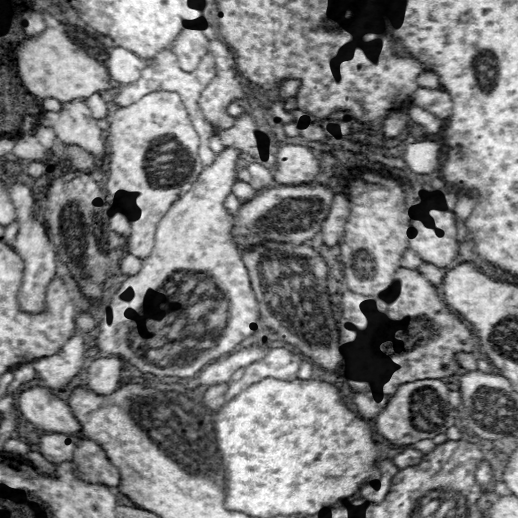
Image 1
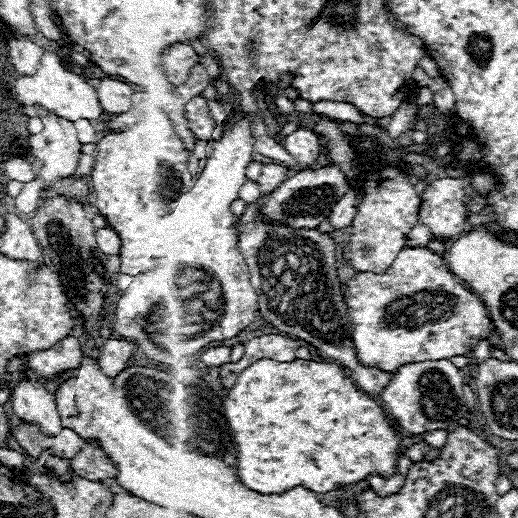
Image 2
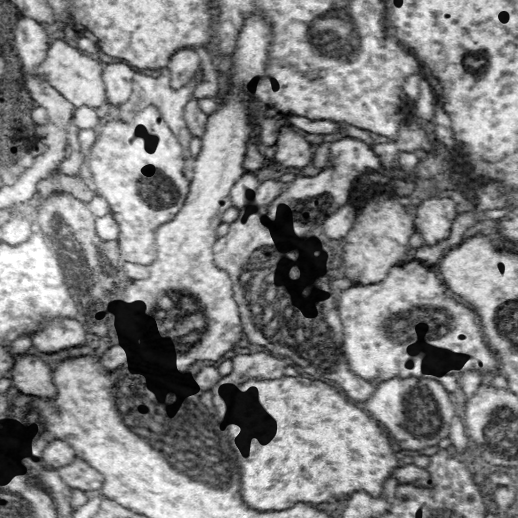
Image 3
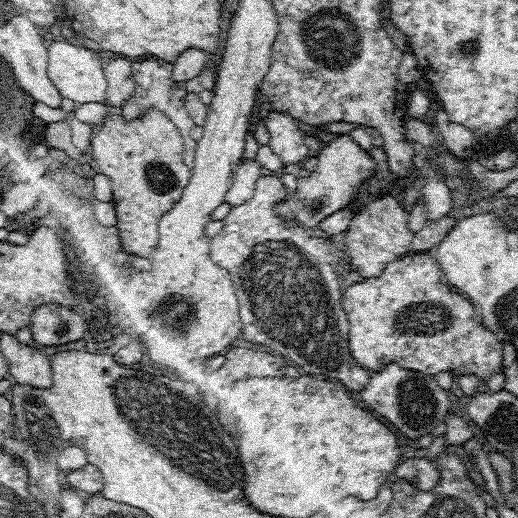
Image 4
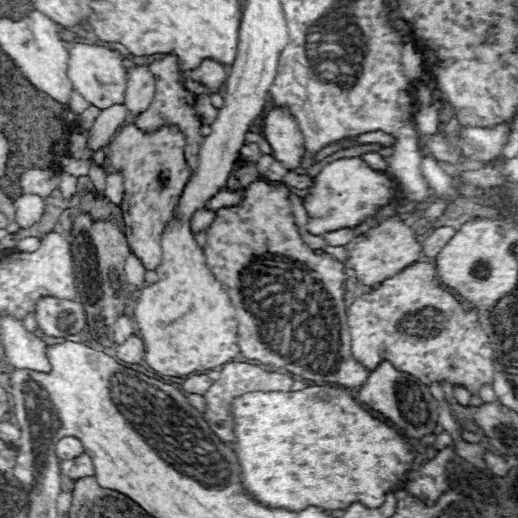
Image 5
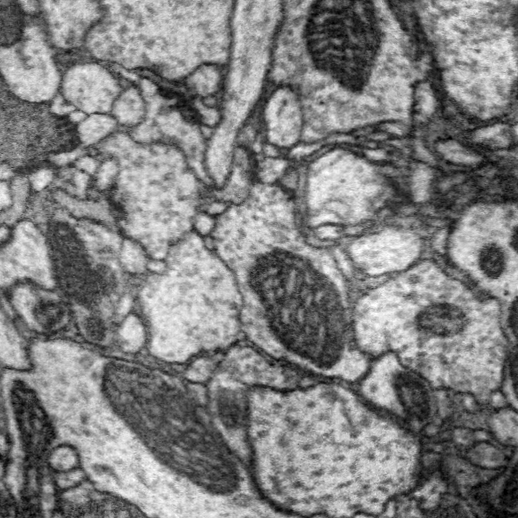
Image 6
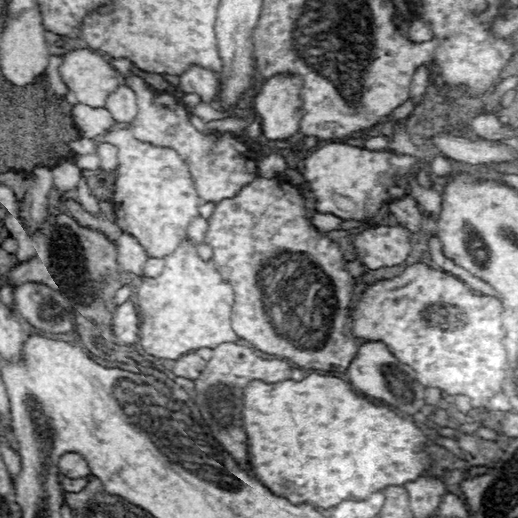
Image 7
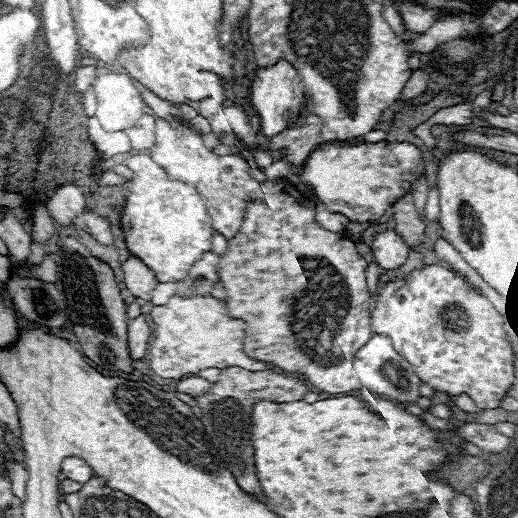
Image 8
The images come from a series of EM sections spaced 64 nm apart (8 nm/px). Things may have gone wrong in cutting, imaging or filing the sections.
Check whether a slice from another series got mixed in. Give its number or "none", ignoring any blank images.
none

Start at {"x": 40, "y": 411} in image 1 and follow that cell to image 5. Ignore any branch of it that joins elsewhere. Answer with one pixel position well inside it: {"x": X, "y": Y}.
{"x": 25, "y": 352}

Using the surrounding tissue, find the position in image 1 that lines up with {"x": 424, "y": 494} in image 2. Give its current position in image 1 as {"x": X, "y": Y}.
{"x": 408, "y": 502}

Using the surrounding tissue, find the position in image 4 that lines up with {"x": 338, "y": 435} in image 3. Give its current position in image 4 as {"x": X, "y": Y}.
{"x": 335, "y": 435}

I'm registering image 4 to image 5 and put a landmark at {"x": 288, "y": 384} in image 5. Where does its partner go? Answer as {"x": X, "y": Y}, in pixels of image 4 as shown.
{"x": 283, "y": 372}

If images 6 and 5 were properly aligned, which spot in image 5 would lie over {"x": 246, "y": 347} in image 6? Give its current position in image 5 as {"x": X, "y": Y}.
{"x": 241, "y": 362}

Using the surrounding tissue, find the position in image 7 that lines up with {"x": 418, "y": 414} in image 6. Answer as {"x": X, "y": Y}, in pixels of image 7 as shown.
{"x": 411, "y": 408}

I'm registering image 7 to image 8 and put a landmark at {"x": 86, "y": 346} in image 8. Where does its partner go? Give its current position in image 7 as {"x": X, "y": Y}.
{"x": 86, "y": 342}

